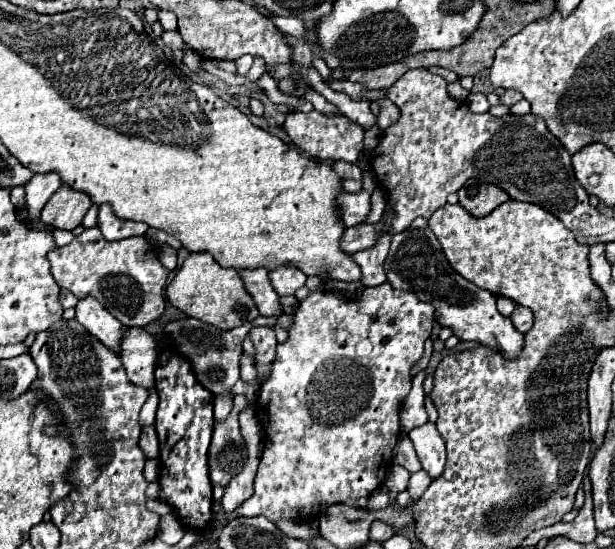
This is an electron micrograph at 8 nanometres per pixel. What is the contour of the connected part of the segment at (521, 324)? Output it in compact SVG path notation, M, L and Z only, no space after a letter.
M520 305L514 309L514 313L510 315L510 319L512 319L514 327L520 333L528 333L532 329L532 325L534 325L534 313L530 309L526 309L526 307L520 307Z

